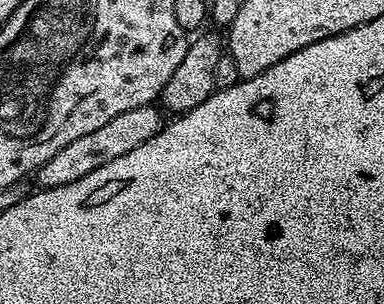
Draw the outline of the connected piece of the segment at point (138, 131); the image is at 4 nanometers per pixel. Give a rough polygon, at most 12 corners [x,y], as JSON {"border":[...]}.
{"border":[[155,104],[125,110],[57,150],[40,189],[85,178],[163,129]]}

